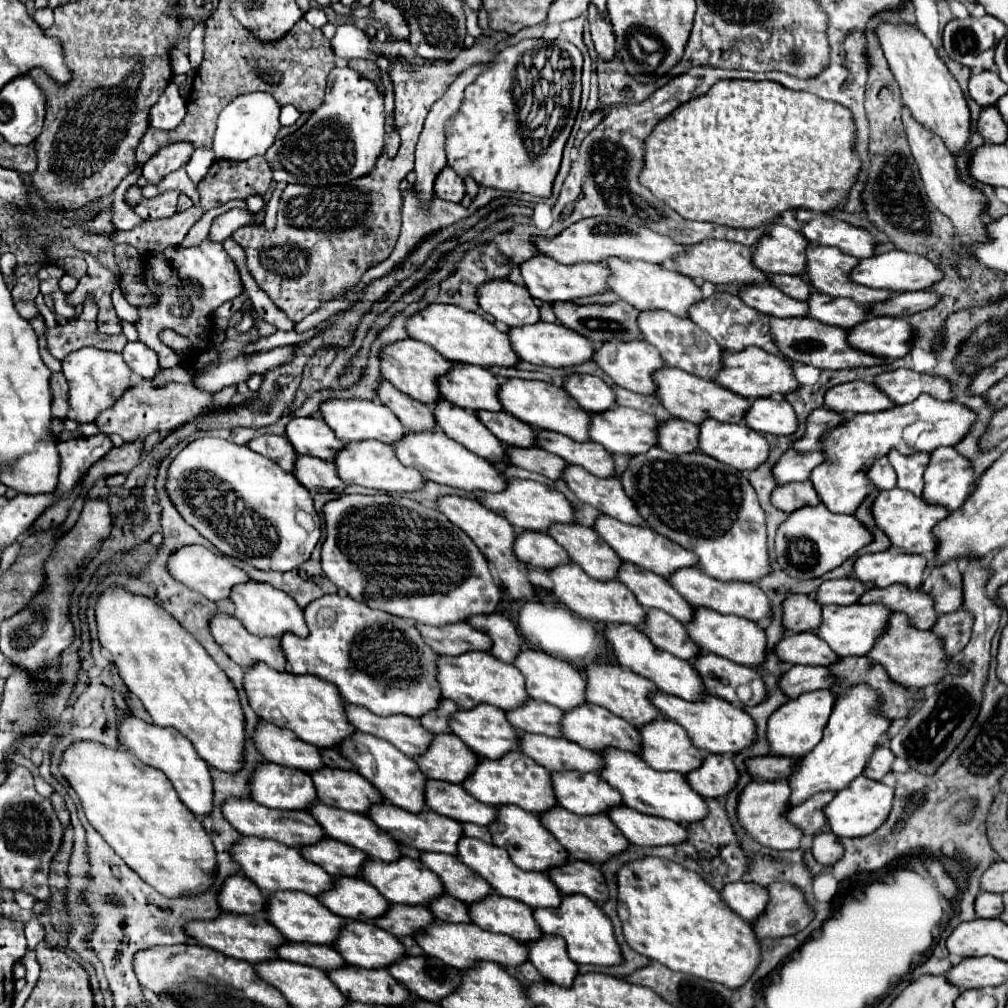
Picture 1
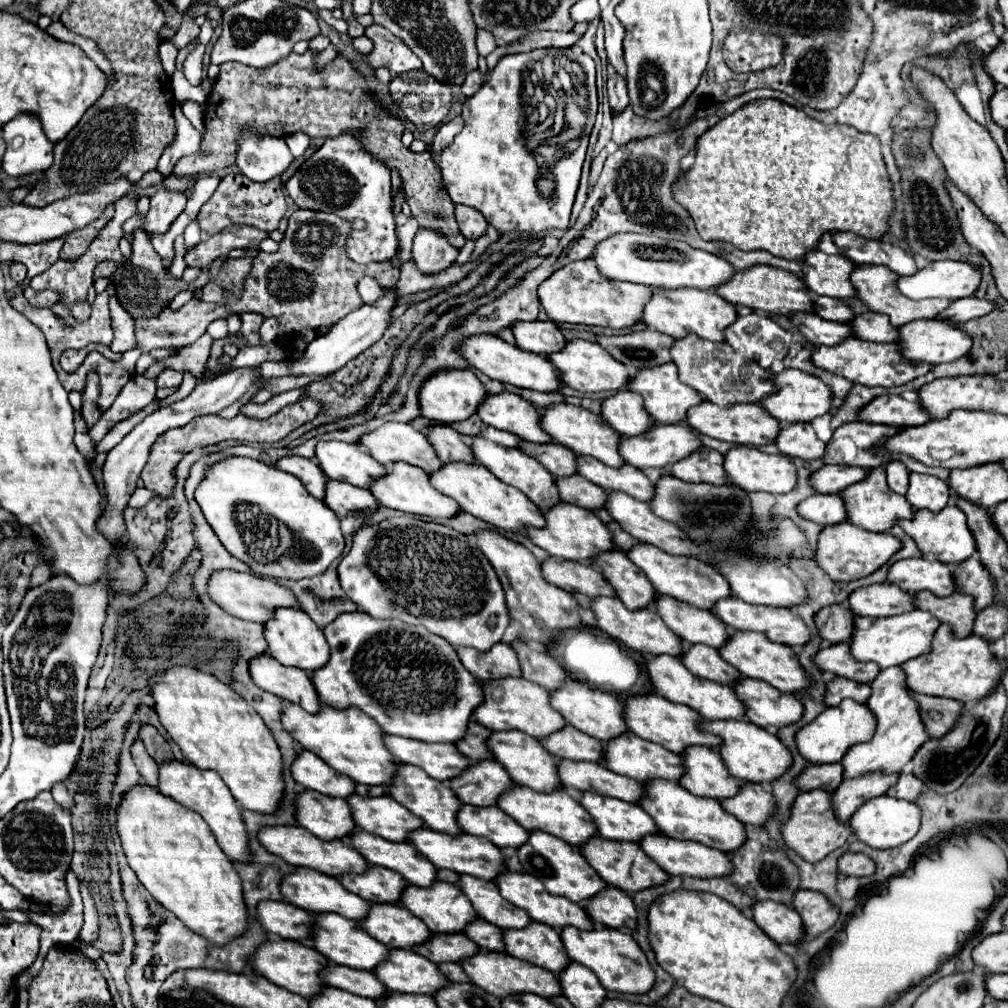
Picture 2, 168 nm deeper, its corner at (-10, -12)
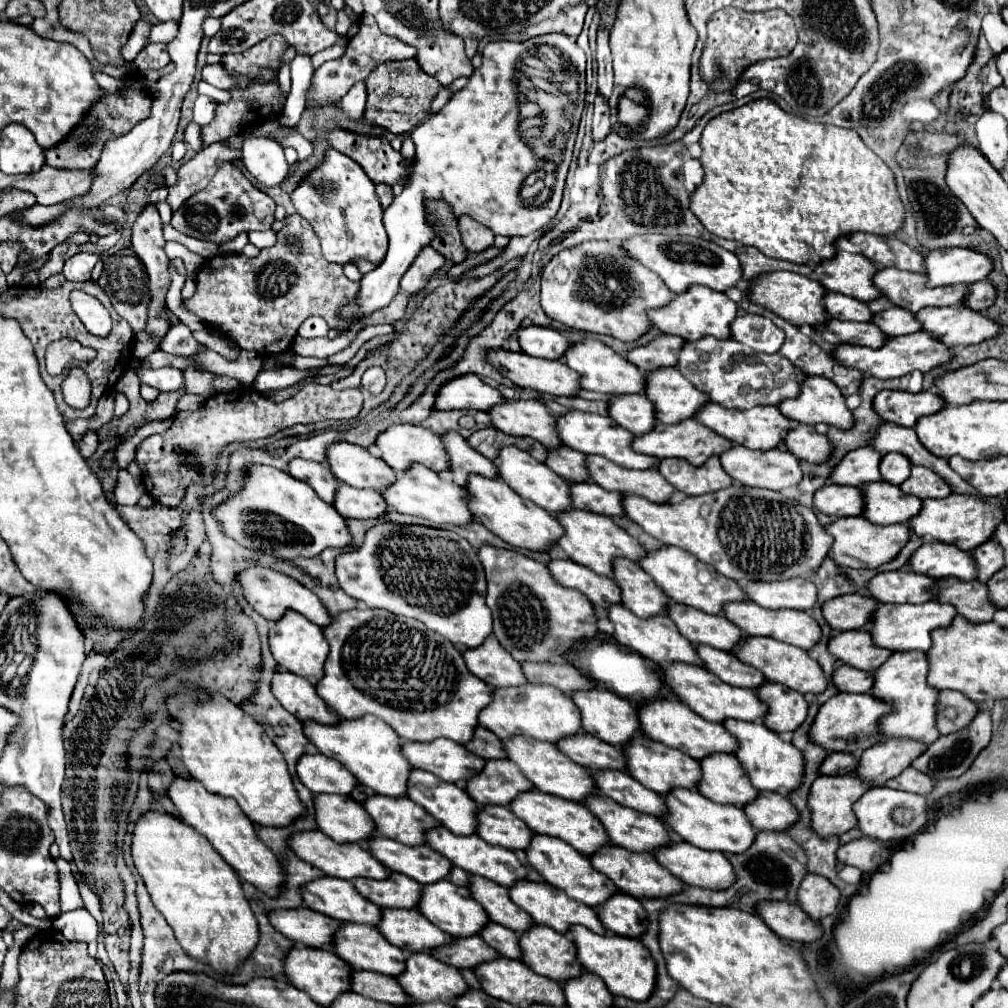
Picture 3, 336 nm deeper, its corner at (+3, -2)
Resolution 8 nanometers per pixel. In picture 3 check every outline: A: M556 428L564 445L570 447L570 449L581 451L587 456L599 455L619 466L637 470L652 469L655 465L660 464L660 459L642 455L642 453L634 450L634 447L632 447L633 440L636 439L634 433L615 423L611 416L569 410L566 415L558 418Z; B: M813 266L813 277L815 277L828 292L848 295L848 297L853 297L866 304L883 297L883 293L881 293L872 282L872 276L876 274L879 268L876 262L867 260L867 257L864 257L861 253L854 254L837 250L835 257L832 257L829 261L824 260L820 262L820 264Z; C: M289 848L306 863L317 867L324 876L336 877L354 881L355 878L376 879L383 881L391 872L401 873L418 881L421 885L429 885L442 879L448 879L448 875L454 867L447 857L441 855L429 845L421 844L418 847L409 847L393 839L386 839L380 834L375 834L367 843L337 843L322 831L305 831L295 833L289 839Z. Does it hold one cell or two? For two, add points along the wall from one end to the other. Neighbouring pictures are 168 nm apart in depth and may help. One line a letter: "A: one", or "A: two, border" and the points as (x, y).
A: one
B: one
C: two, border (367, 843), (366, 845), (370, 852), (392, 871)

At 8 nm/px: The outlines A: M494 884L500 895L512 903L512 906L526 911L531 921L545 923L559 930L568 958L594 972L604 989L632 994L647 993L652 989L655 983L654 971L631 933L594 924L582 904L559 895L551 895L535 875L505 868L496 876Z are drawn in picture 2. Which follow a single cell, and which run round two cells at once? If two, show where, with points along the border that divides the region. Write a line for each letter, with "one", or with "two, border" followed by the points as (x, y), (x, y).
A: two, border (594, 924), (586, 929), (566, 925), (559, 930)

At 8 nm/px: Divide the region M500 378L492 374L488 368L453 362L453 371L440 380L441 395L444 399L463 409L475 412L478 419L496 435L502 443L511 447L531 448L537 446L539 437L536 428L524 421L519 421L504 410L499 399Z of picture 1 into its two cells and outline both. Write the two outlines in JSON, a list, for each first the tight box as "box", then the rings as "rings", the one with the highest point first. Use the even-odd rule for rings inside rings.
[{"box":[440,362,504,413],"rings":[[[453,362],[453,371],[440,380],[444,399],[475,413],[504,410],[499,399],[500,378],[488,368]]]},{"box":[478,411,539,448],"rings":[[[480,411],[478,419],[496,435],[502,443],[511,447],[531,448],[537,446],[539,437],[536,428],[524,421],[519,421],[507,411]]]}]

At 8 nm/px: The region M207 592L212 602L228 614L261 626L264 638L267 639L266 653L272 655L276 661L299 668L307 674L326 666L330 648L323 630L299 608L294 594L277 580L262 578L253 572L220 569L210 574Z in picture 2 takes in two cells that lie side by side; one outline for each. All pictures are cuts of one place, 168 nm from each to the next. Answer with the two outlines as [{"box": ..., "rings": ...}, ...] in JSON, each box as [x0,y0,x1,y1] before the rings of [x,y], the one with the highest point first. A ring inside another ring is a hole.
[{"box":[207,569,299,624],"rings":[[[229,569],[213,571],[207,581],[207,592],[213,603],[236,618],[259,624],[272,618],[272,610],[278,607],[295,607],[299,604],[286,586],[277,580],[262,578],[253,572],[239,572]]]},{"box":[261,607,330,674],"rings":[[[278,607],[272,610],[272,618],[261,625],[264,638],[267,639],[269,655],[276,661],[299,668],[312,674],[318,668],[324,668],[329,659],[330,648],[324,638],[323,630],[314,623],[301,608]]]}]

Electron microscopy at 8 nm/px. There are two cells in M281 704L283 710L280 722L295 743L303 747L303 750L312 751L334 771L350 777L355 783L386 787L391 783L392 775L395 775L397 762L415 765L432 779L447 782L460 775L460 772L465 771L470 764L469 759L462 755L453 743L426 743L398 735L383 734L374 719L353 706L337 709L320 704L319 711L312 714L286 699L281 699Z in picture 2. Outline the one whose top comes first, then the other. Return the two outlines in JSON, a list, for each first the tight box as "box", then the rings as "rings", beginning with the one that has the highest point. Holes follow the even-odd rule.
[{"box":[280,699,397,785],"rings":[[[281,699],[283,704],[280,722],[303,750],[312,751],[334,771],[346,775],[355,783],[383,785],[391,783],[397,760],[383,742],[383,731],[369,715],[356,707],[337,709],[320,704],[316,714],[308,713],[300,705]]]},{"box":[383,733,470,782],"rings":[[[388,733],[383,734],[383,742],[397,762],[415,765],[438,781],[447,782],[470,764],[453,743],[426,743]]]}]

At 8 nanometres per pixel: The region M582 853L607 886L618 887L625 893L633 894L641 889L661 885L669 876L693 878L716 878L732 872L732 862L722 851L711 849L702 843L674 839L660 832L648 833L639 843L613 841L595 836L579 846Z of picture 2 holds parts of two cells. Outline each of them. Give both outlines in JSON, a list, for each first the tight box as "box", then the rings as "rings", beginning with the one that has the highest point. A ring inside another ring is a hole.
[{"box":[640,832,732,878],"rings":[[[660,832],[648,833],[640,842],[640,848],[654,863],[658,864],[668,876],[689,876],[693,878],[716,878],[732,872],[732,862],[722,851],[711,849],[702,843],[690,840],[674,839]]]},{"box":[578,836,668,894],"rings":[[[595,836],[584,842],[583,846],[579,846],[578,850],[582,853],[607,886],[618,887],[625,893],[633,894],[641,889],[661,885],[668,879],[667,873],[654,863],[654,860],[640,848],[639,843],[613,841],[611,839],[603,839],[603,837]]]}]

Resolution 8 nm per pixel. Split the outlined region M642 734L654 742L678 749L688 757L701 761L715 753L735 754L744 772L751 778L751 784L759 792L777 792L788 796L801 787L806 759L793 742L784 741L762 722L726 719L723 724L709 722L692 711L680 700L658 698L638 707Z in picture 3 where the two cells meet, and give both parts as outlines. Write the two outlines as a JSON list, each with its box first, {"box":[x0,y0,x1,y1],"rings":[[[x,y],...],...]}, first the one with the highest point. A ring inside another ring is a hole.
[{"box":[638,698,739,761],"rings":[[[658,698],[638,707],[642,734],[654,742],[660,742],[667,747],[678,749],[688,757],[701,761],[715,753],[734,754],[739,749],[739,742],[720,723],[709,722],[692,711],[686,703],[680,700]]]},{"box":[723,719,806,796],"rings":[[[726,719],[723,727],[739,742],[739,749],[735,757],[743,765],[744,772],[751,778],[751,784],[759,792],[777,792],[788,796],[795,789],[801,787],[803,781],[806,759],[802,751],[793,742],[784,741],[772,729],[765,727],[762,722],[740,721]]]}]

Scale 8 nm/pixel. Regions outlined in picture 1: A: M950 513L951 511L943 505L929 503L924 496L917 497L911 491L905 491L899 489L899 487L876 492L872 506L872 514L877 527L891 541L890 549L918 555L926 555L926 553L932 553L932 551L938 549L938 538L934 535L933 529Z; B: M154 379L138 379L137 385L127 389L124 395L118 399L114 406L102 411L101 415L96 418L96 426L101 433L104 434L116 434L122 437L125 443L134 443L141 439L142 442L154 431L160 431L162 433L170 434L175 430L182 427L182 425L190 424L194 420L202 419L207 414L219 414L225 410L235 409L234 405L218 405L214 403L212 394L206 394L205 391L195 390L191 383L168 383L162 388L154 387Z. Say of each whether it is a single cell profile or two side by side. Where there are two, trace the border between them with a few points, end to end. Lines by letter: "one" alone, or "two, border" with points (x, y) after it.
A: one
B: one

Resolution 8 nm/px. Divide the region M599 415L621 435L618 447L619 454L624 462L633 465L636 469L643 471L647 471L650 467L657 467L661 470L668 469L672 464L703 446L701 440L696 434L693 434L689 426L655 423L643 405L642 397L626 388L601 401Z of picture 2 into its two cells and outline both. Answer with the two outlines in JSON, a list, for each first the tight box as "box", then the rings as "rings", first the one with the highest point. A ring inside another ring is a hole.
[{"box":[600,388,656,437],"rings":[[[626,388],[601,401],[600,414],[623,437],[634,437],[656,424],[646,411],[640,395]]]},{"box":[618,424,703,471],"rings":[[[654,424],[650,430],[635,435],[634,437],[621,436],[618,451],[624,462],[633,465],[636,469],[647,471],[650,467],[657,467],[661,470],[670,468],[672,464],[677,463],[690,455],[692,451],[699,450],[703,446],[701,440],[689,426],[681,424]]]}]

